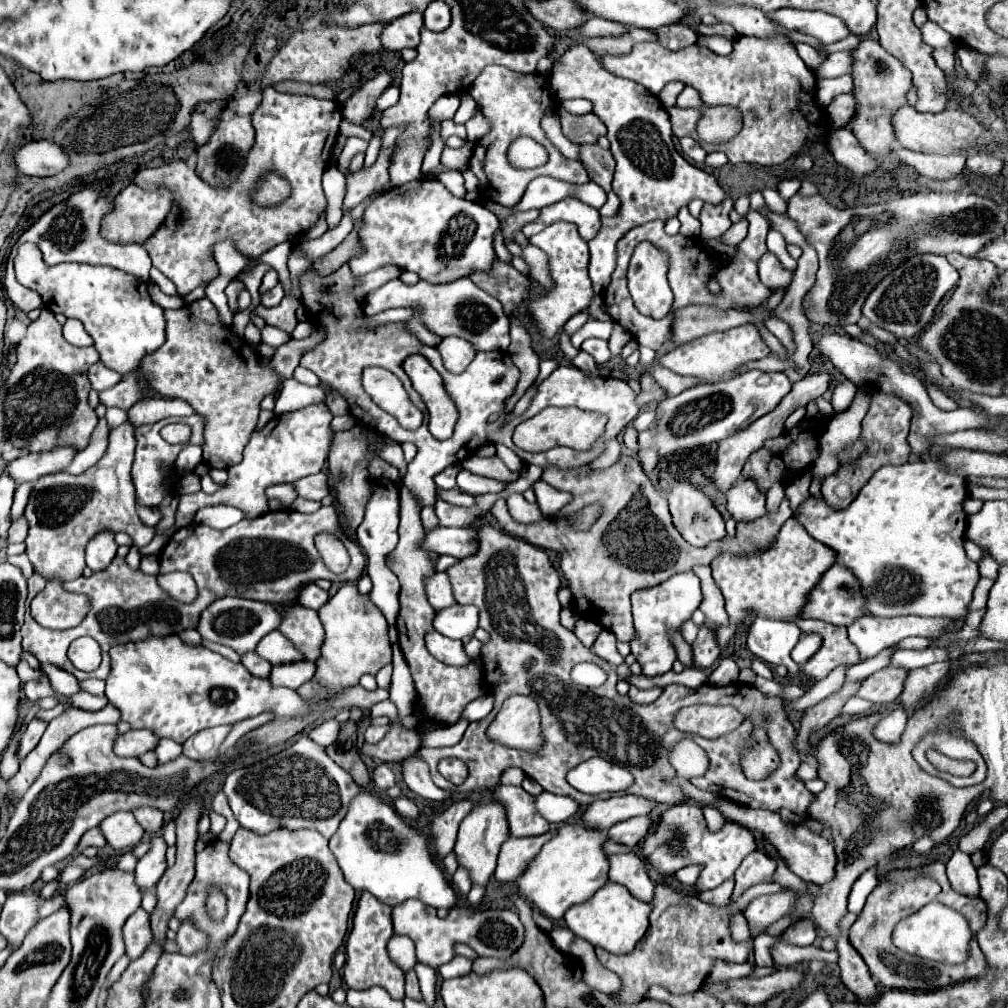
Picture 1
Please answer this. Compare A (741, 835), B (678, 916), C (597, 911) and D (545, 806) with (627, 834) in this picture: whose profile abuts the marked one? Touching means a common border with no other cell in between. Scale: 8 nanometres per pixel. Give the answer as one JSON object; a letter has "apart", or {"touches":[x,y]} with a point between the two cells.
{"A":{"touches":[646,835]},"B":"apart","C":"apart","D":"apart"}

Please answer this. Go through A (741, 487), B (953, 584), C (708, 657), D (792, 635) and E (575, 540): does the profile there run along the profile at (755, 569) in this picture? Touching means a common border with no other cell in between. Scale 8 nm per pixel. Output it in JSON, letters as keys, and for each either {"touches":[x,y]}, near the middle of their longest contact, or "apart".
{"A":"apart","B":{"touches":[815,538]},"C":{"touches":[716,644]},"D":{"touches":[775,618]},"E":{"touches":[754,553]}}

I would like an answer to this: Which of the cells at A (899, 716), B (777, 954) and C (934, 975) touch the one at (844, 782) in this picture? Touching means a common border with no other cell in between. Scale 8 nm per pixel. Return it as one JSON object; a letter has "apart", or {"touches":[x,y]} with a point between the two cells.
{"A":{"touches":[884,717]},"B":{"touches":[838,955]},"C":{"touches":[863,959]}}

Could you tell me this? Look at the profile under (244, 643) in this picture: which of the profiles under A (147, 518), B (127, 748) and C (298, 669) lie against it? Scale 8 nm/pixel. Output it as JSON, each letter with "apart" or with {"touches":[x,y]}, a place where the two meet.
{"A":"apart","B":"apart","C":"apart"}

